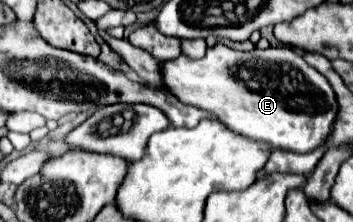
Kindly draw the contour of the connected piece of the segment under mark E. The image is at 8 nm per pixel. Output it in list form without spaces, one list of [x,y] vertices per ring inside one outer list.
[[[215,44],[207,48],[203,58],[189,58],[179,54],[173,60],[161,62],[161,84],[163,90],[173,94],[183,104],[207,110],[215,114],[229,130],[251,140],[267,142],[273,148],[285,148],[293,152],[309,152],[321,146],[333,128],[337,116],[337,100],[331,84],[315,68],[311,68],[301,54],[287,46],[271,46],[267,50],[233,50],[225,44]]]

